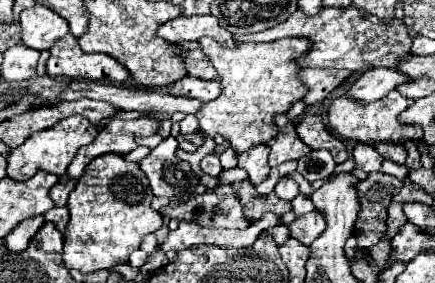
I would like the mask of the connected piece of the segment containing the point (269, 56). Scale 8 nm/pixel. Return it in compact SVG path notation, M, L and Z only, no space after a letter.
M205 37L199 39L201 51L213 63L221 81L221 95L213 101L201 105L195 113L199 119L199 135L203 139L215 139L221 135L233 149L235 155L251 149L253 145L265 145L273 139L279 129L273 123L273 117L285 113L291 103L299 101L307 89L301 85L295 65L295 59L309 49L305 39L279 39L273 43L237 43L233 49L217 45L217 41Z

